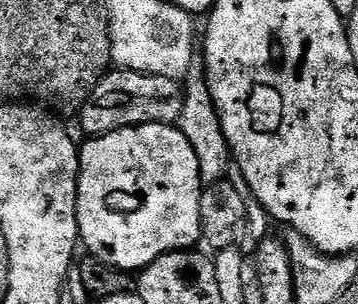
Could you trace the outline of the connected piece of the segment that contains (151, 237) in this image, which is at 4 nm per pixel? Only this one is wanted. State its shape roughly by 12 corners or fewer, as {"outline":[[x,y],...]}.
{"outline":[[170,124],[83,141],[87,255],[139,273],[201,243],[194,146]]}

